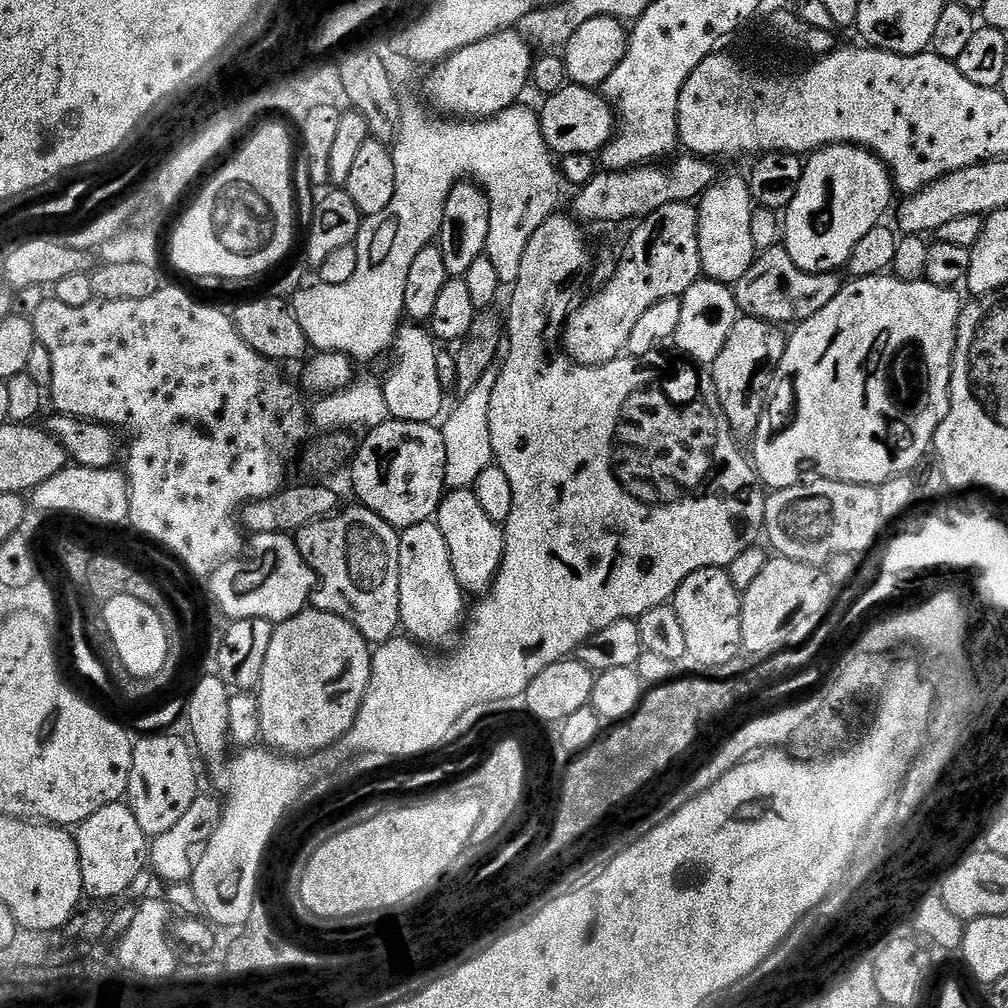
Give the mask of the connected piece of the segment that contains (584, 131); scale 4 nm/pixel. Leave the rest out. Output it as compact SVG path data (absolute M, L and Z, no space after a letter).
M574 83L558 90L558 94L547 97L544 108L538 115L548 149L560 158L572 154L592 156L599 153L607 146L618 127L612 105L603 95L599 91Z

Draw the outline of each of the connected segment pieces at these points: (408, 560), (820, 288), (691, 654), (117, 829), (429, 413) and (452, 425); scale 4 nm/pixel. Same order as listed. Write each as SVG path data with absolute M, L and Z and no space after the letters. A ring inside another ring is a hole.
M432 520L415 524L400 532L398 574L400 623L403 631L421 646L432 650L447 649L444 647L461 635L466 620L466 594L461 590L454 574L446 538L442 538L442 530Z
M775 246L757 255L750 270L746 270L746 274L742 274L742 278L734 285L734 291L743 315L777 326L795 326L800 321L818 314L822 306L834 302L842 287L842 280L838 277L836 272L802 270L794 266L794 258L790 258L783 246Z
M727 568L694 570L682 586L678 586L670 603L676 609L686 637L687 659L704 668L720 668L728 664L742 649L742 593L736 589Z
M117 802L110 806L102 806L90 818L86 818L75 829L76 845L78 846L78 858L80 859L80 869L82 870L82 886L84 896L92 899L92 902L102 902L98 900L112 900L115 896L127 893L132 887L134 878L138 874L146 871L150 864L150 838L138 826L138 818L127 803Z
M416 322L401 323L394 345L396 361L393 362L388 377L382 380L388 416L391 419L419 424L430 424L441 419L445 411L446 389L442 386L442 382L438 382L437 351L437 341L427 327Z
M497 367L483 374L481 381L460 398L456 408L447 413L441 425L443 442L446 445L446 478L444 485L447 489L473 487L479 476L494 460L493 443L490 440L490 403L494 386L497 385Z

